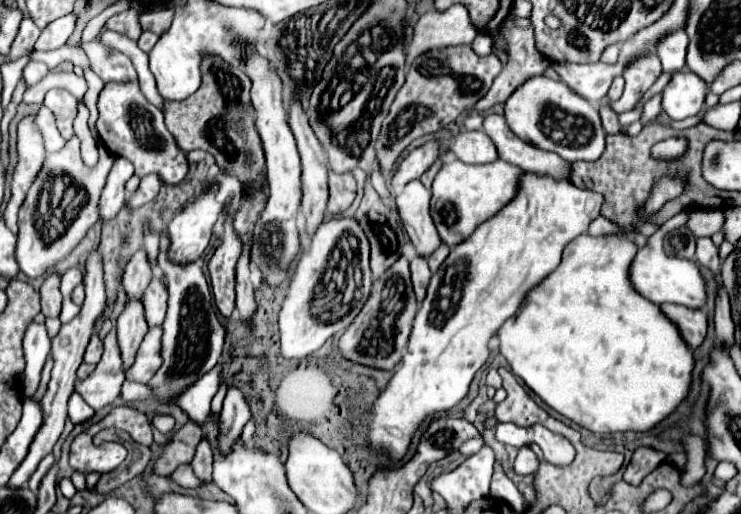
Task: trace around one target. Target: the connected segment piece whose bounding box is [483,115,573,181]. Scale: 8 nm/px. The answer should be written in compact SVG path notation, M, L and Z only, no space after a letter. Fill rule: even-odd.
M487 115L483 123L483 131L497 145L499 159L517 165L527 173L549 175L557 181L561 179L569 181L569 169L573 169L573 165L561 159L557 153L549 153L521 141L515 133L511 133L503 115Z

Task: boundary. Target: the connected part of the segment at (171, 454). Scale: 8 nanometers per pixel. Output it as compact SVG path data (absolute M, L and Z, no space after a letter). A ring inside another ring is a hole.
M189 421L185 423L173 437L173 441L163 449L163 453L155 461L155 473L157 475L171 475L179 465L191 463L195 455L195 447L201 441L203 429Z

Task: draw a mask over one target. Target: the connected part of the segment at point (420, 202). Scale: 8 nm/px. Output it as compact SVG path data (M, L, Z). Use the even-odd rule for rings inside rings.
M421 181L407 183L405 189L397 195L399 215L417 255L421 257L429 257L437 245L441 245L441 237L429 215L429 199L431 193L421 185Z

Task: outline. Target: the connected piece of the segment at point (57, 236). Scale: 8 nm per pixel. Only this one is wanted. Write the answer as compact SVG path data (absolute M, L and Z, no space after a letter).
M69 141L63 151L53 153L47 159L43 171L29 189L19 211L17 243L19 267L29 279L39 279L51 273L51 269L55 269L57 263L79 245L87 229L97 221L99 195L115 161L115 156L103 144L99 145L99 152L97 167L85 167L75 149L75 141Z

